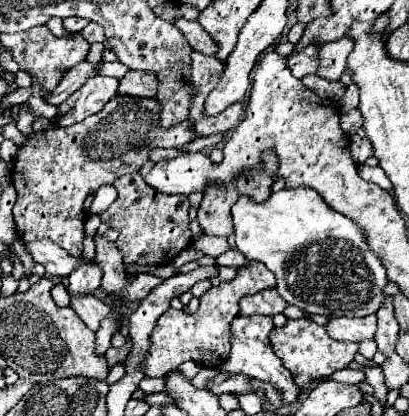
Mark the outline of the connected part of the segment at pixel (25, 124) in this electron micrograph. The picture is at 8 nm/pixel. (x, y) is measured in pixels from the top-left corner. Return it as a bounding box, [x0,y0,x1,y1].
[17,104,34,135]

